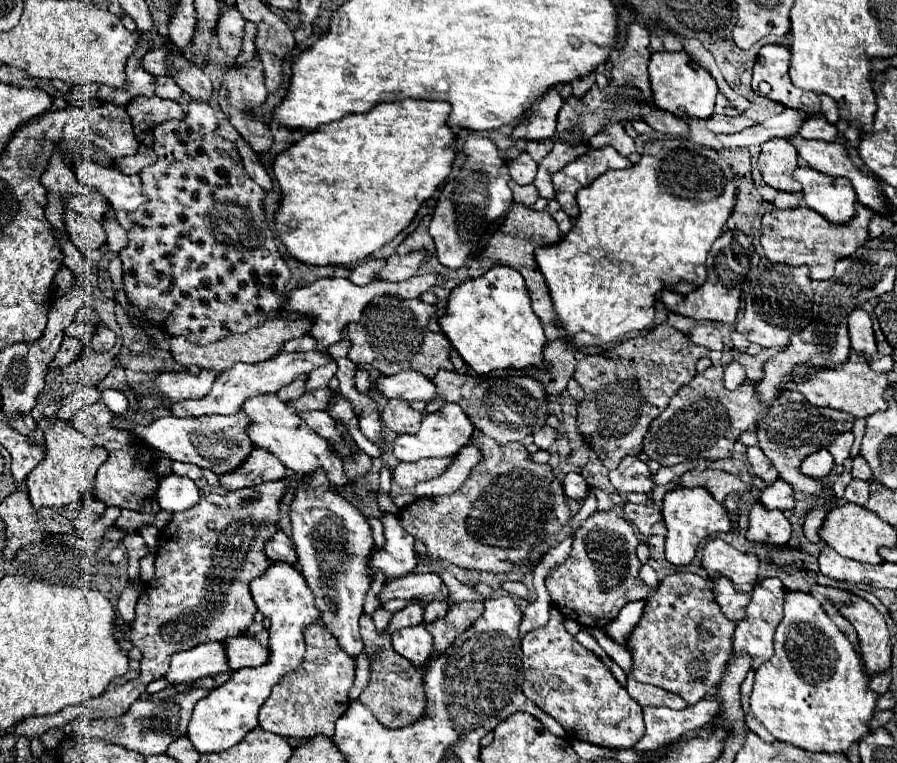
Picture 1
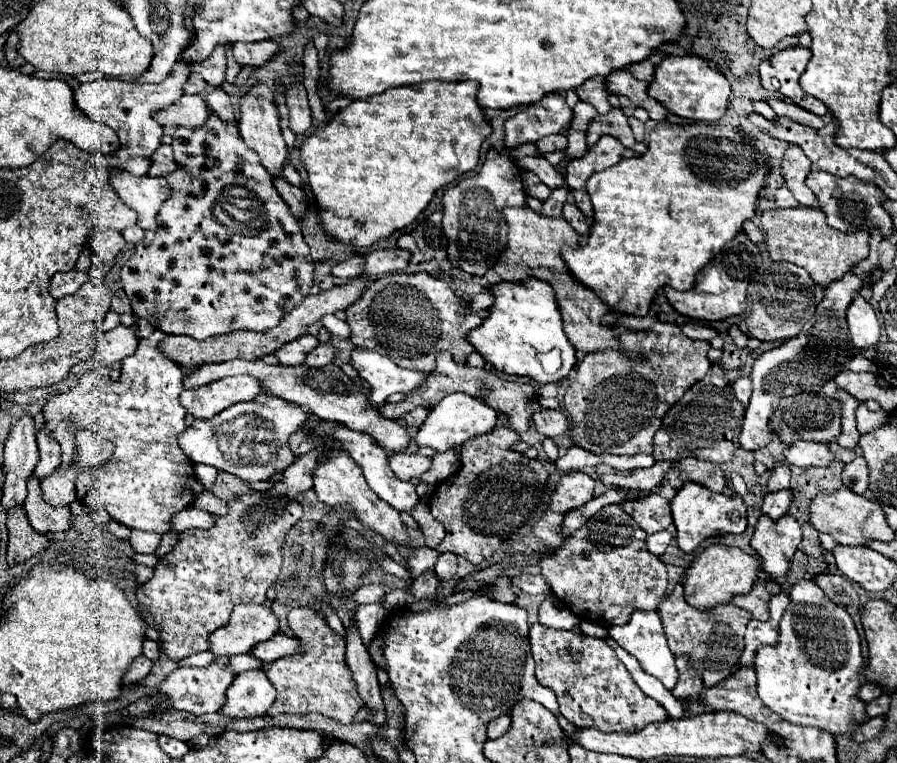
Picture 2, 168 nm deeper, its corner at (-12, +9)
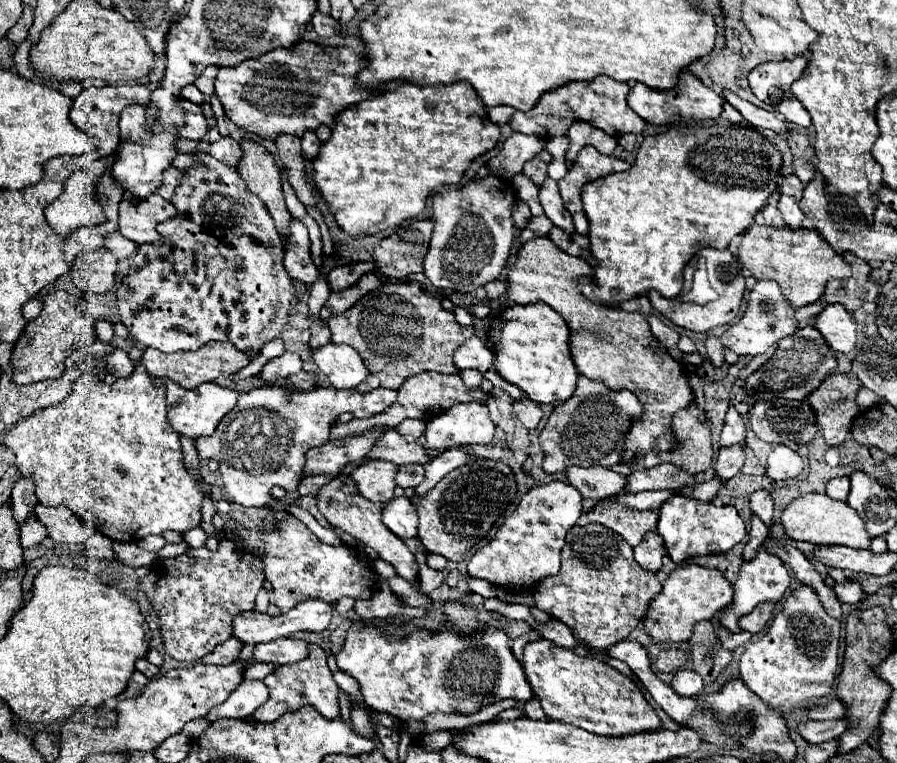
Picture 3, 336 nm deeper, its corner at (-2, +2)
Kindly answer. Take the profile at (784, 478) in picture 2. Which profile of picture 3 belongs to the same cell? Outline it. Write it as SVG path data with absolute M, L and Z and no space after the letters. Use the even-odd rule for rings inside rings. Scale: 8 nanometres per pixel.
M757 490L751 494L751 510L767 524L771 526L771 518L773 518L773 496L769 490Z

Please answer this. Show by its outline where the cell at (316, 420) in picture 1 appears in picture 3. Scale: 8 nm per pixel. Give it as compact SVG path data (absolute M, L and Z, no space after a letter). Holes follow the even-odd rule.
M397 496L389 502L385 502L381 520L399 538L415 538L417 536L417 512L407 496Z

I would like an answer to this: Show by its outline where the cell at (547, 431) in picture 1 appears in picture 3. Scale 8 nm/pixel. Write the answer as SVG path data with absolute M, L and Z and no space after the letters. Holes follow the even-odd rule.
M523 398L523 400L515 402L513 406L515 406L515 416L519 418L519 422L521 422L529 432L535 432L535 430L537 430L537 424L539 424L541 418L543 418L543 410L539 408L539 404L535 404L535 402L529 400L529 398Z

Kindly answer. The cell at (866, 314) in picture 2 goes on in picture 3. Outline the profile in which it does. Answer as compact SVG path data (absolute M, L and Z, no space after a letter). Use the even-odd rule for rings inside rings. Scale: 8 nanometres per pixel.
M829 304L815 320L815 328L821 330L827 344L835 352L849 354L855 350L857 320L851 312L841 308L841 304Z

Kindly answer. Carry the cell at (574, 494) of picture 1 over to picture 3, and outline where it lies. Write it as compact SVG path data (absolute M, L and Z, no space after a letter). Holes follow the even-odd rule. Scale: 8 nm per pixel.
M549 482L531 488L515 508L515 512L497 530L493 542L483 546L467 562L467 572L473 578L487 580L517 592L529 592L543 576L553 576L561 566L561 548L565 534L583 514L583 496L567 482ZM521 586L521 588L511 588Z

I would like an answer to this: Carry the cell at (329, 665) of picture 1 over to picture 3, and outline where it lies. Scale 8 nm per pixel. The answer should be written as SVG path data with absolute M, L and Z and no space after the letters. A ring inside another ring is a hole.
M309 644L309 656L305 660L289 666L279 666L263 682L269 688L269 700L253 714L257 722L275 722L279 716L287 712L297 712L305 706L315 706L317 712L329 720L341 716L339 688L333 682L331 668L327 666L327 654L319 644Z

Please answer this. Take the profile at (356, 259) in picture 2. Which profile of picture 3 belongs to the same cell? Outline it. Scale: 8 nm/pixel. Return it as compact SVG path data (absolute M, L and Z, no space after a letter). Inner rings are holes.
M291 218L289 234L283 238L283 244L285 244L285 268L287 268L289 276L293 276L295 280L305 282L305 284L317 282L321 272L311 262L309 232L299 218Z

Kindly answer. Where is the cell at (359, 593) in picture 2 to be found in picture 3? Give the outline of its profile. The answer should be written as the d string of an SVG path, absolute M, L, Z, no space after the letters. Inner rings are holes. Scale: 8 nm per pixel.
M307 600L297 604L293 610L279 614L279 616L269 616L269 614L261 614L255 610L249 612L241 612L233 618L233 636L243 642L243 644L259 644L259 642L269 642L269 640L277 640L277 638L285 638L291 636L295 632L301 630L309 630L309 632L323 632L329 626L331 614L333 614L333 604L323 602L323 600Z

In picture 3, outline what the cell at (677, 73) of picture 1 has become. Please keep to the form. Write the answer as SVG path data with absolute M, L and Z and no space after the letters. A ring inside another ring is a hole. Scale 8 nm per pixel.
M686 70L679 74L677 88L671 90L655 90L649 88L647 84L637 82L631 88L627 102L633 108L633 112L637 112L649 124L673 124L673 122L681 122L681 118L695 122L709 122L709 120L717 120L719 114L723 112L723 98L717 96L709 86L705 86L697 76Z

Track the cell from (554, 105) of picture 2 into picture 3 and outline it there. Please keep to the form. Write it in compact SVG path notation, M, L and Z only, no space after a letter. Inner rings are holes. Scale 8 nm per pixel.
M513 132L505 142L501 152L489 160L489 166L495 170L505 170L503 176L511 178L517 172L523 170L523 164L535 156L537 152L541 152L545 148L545 138L541 136L527 136L527 134L519 134Z

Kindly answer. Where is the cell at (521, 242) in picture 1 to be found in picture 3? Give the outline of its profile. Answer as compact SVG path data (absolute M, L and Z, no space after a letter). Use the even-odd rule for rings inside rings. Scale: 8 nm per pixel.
M539 236L519 246L515 260L507 266L507 298L515 304L531 304L537 300L547 302L569 326L569 350L577 370L589 378L601 380L609 384L609 388L629 388L637 392L637 398L645 404L645 412L637 424L625 436L625 452L621 456L621 464L627 464L631 470L643 468L643 458L649 450L671 450L673 448L673 432L671 432L671 418L679 408L685 408L693 400L693 390L685 378L685 364L673 360L667 350L653 338L647 320L639 312L623 312L621 308L607 308L587 300L577 288L577 276L589 276L591 266L581 256L571 256L555 246L549 236Z

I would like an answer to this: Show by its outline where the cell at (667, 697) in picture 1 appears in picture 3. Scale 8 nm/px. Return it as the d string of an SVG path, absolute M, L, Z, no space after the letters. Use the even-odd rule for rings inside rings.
M681 668L677 672L673 672L673 678L671 678L671 688L679 694L679 696L685 696L685 698L691 698L695 694L699 694L703 690L703 680L697 672L689 670L689 668Z

